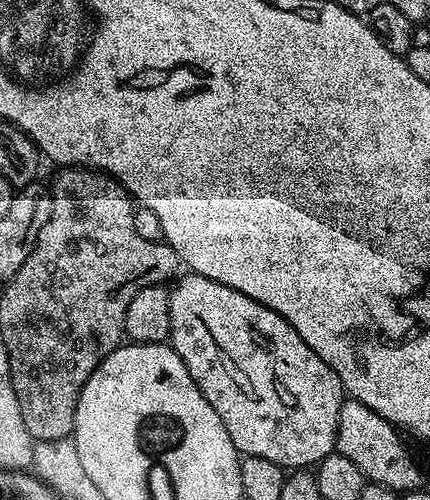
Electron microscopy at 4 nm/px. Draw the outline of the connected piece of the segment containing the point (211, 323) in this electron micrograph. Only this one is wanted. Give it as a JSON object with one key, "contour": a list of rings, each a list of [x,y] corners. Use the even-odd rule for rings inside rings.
{"contour":[[[186,274],[186,277],[170,288],[170,339],[168,341],[171,348],[180,354],[184,366],[188,366],[188,374],[192,374],[192,382],[208,398],[212,410],[220,414],[220,422],[224,422],[224,430],[228,430],[228,438],[232,438],[234,445],[238,447],[239,453],[243,457],[255,456],[256,458],[268,458],[268,462],[276,462],[283,470],[306,470],[311,466],[317,466],[325,456],[331,455],[335,451],[334,443],[338,433],[338,423],[340,422],[340,410],[344,399],[344,389],[340,378],[317,356],[313,350],[292,330],[292,326],[280,314],[268,310],[260,302],[216,282],[212,278],[204,278],[193,274]]]}

